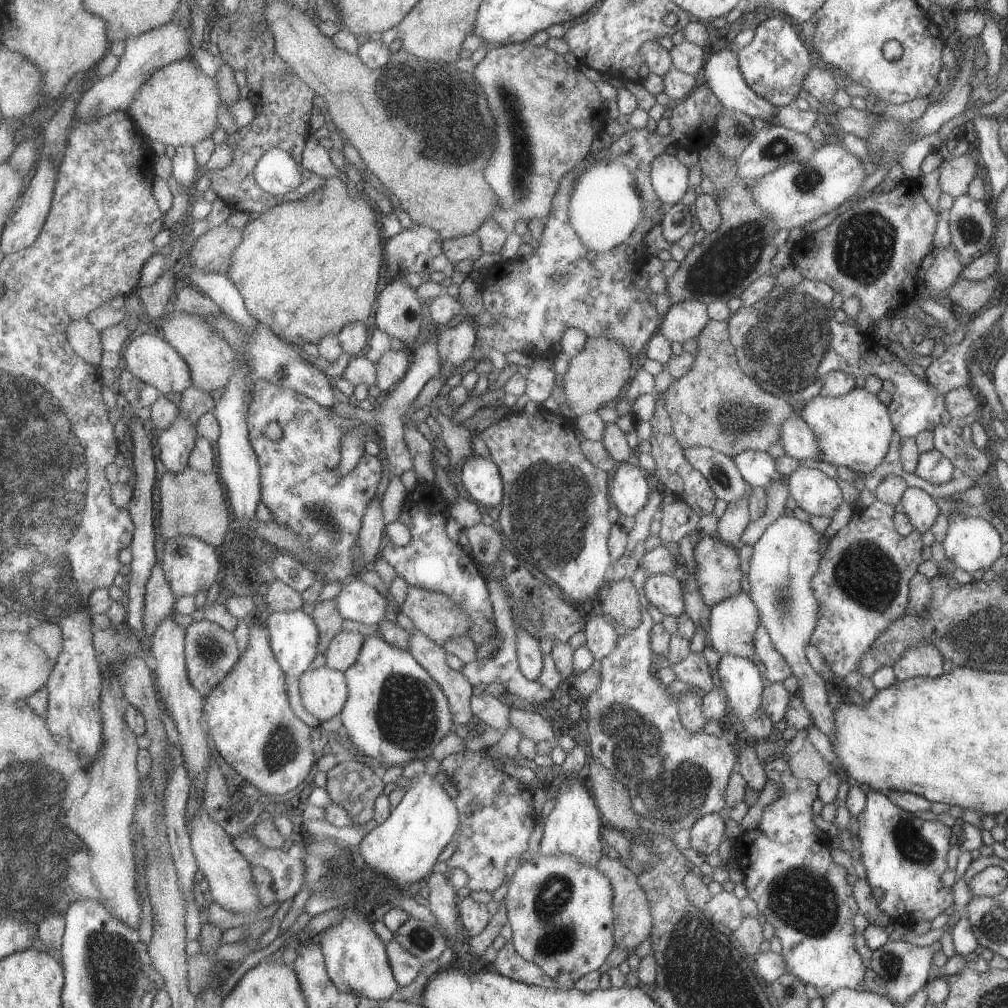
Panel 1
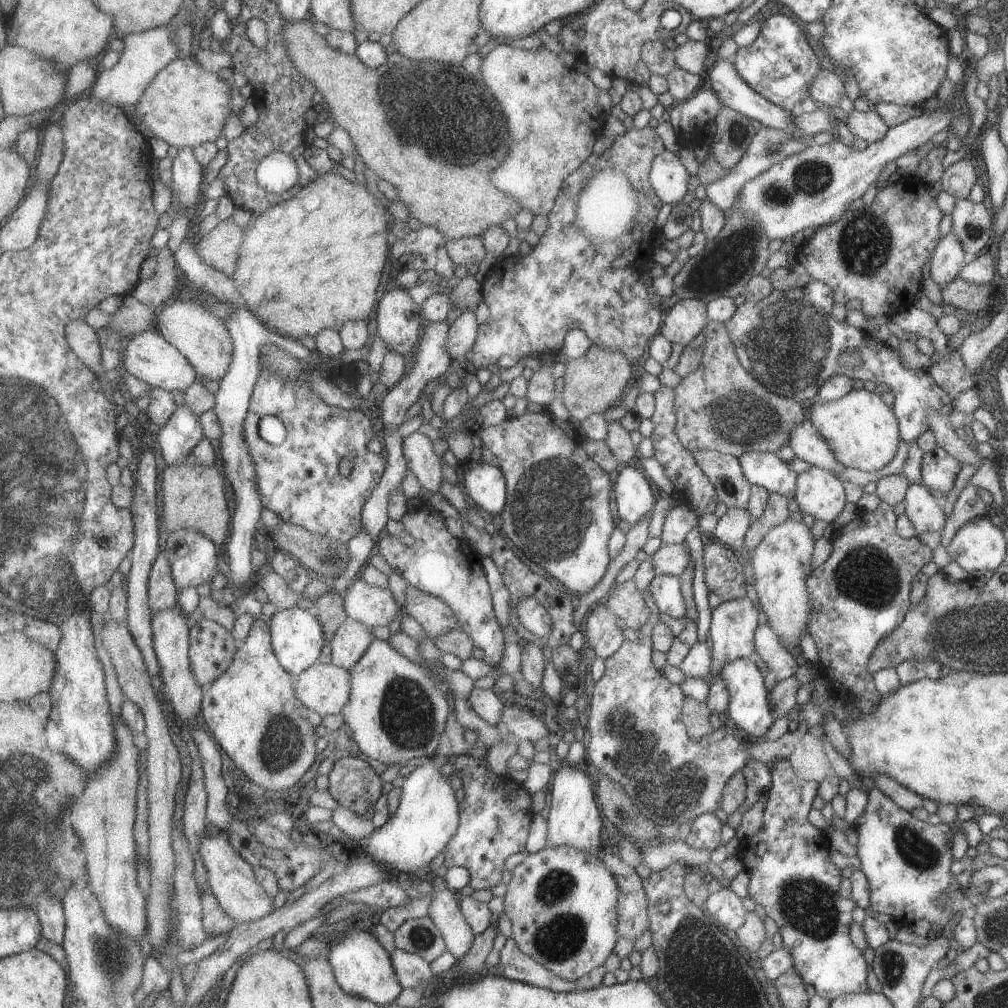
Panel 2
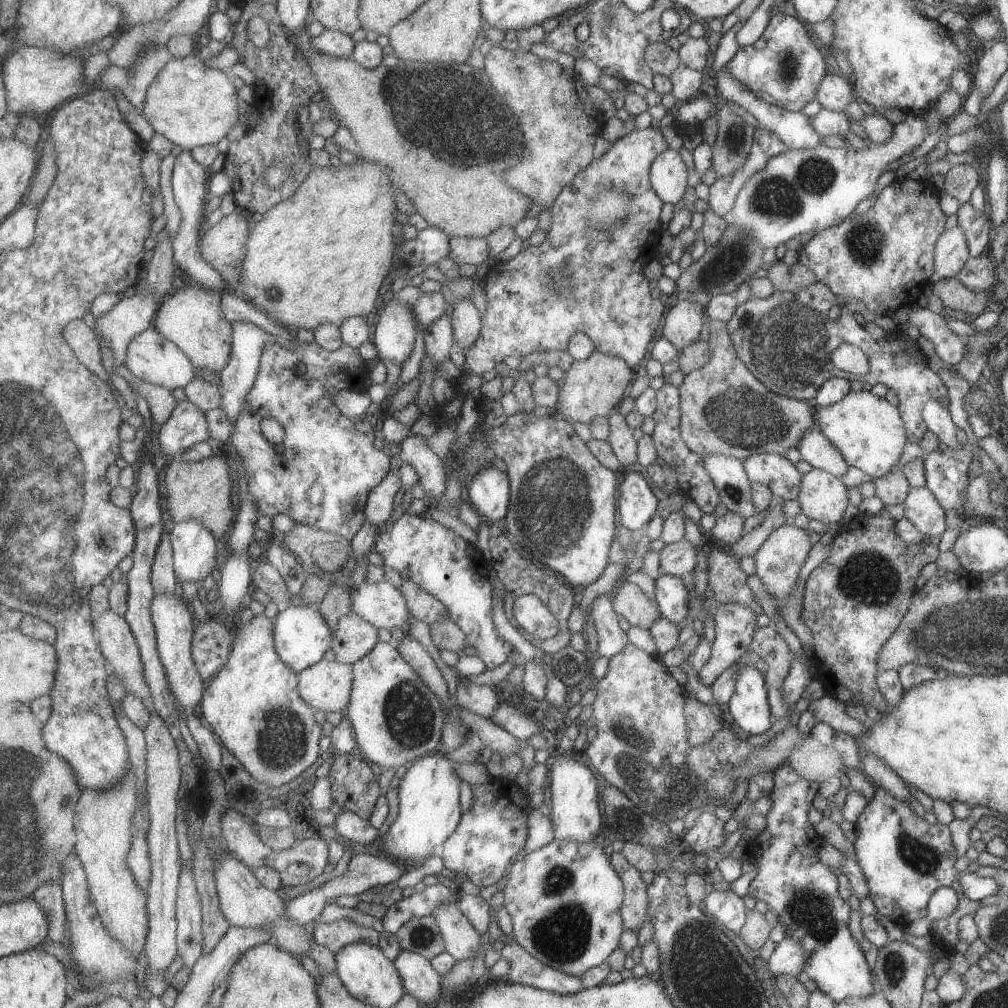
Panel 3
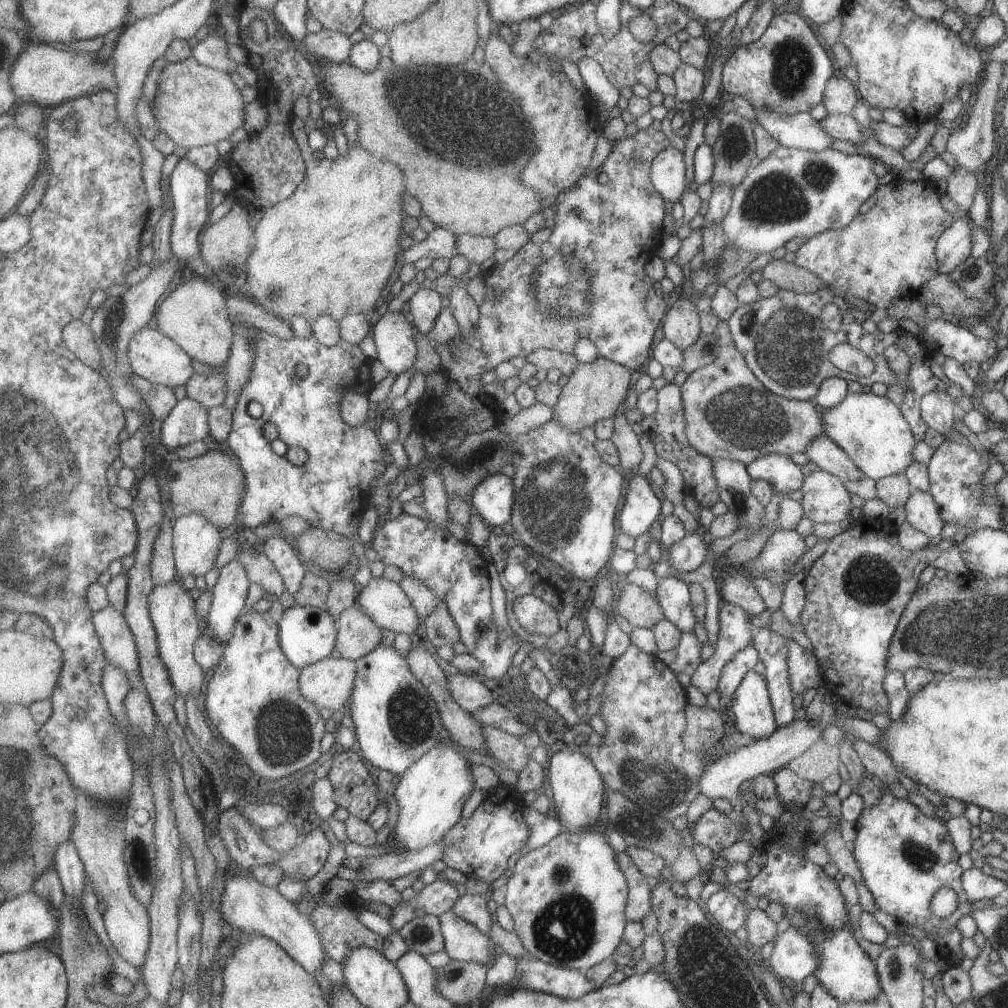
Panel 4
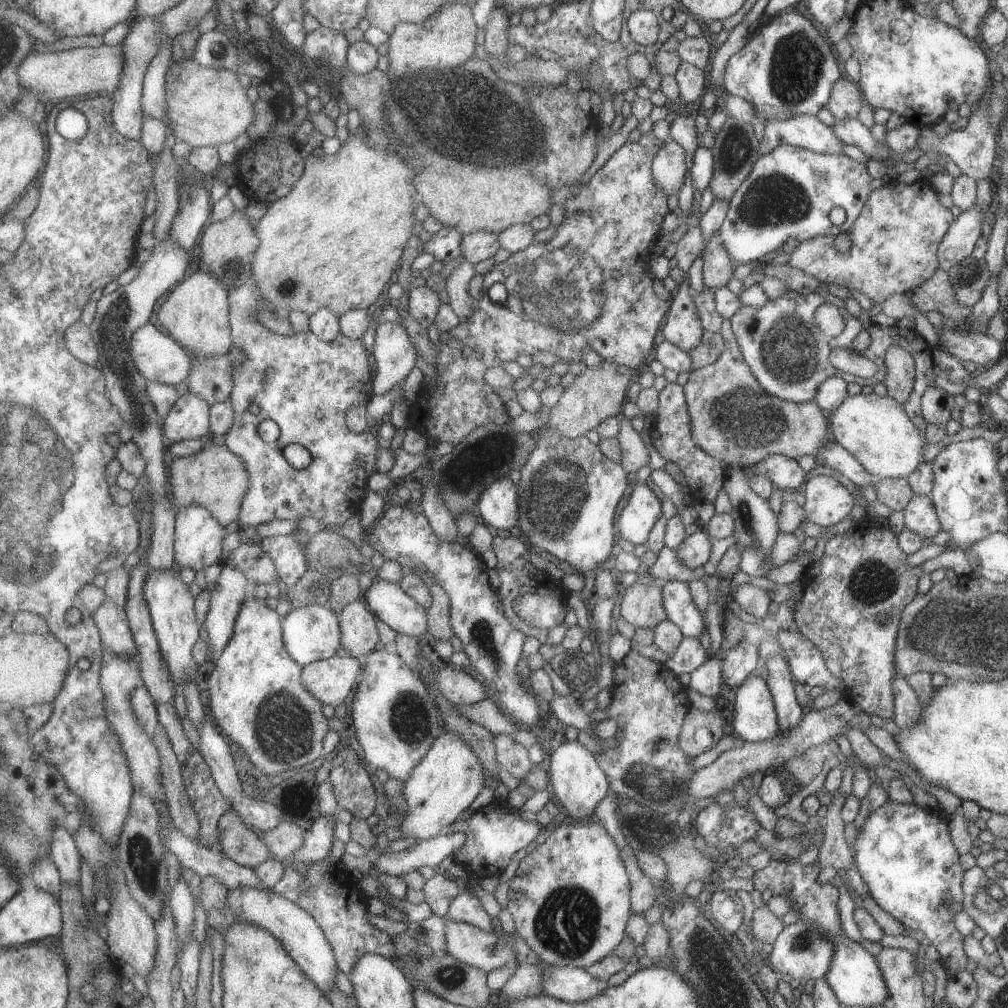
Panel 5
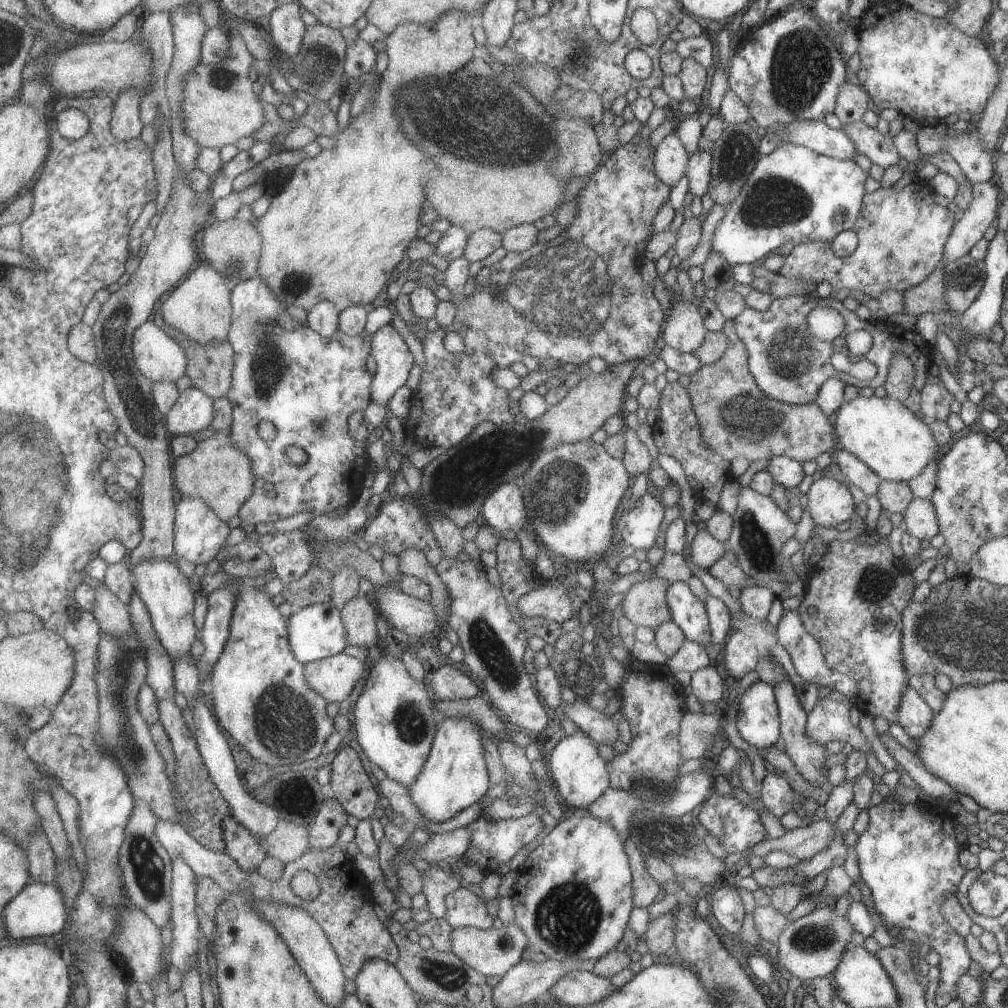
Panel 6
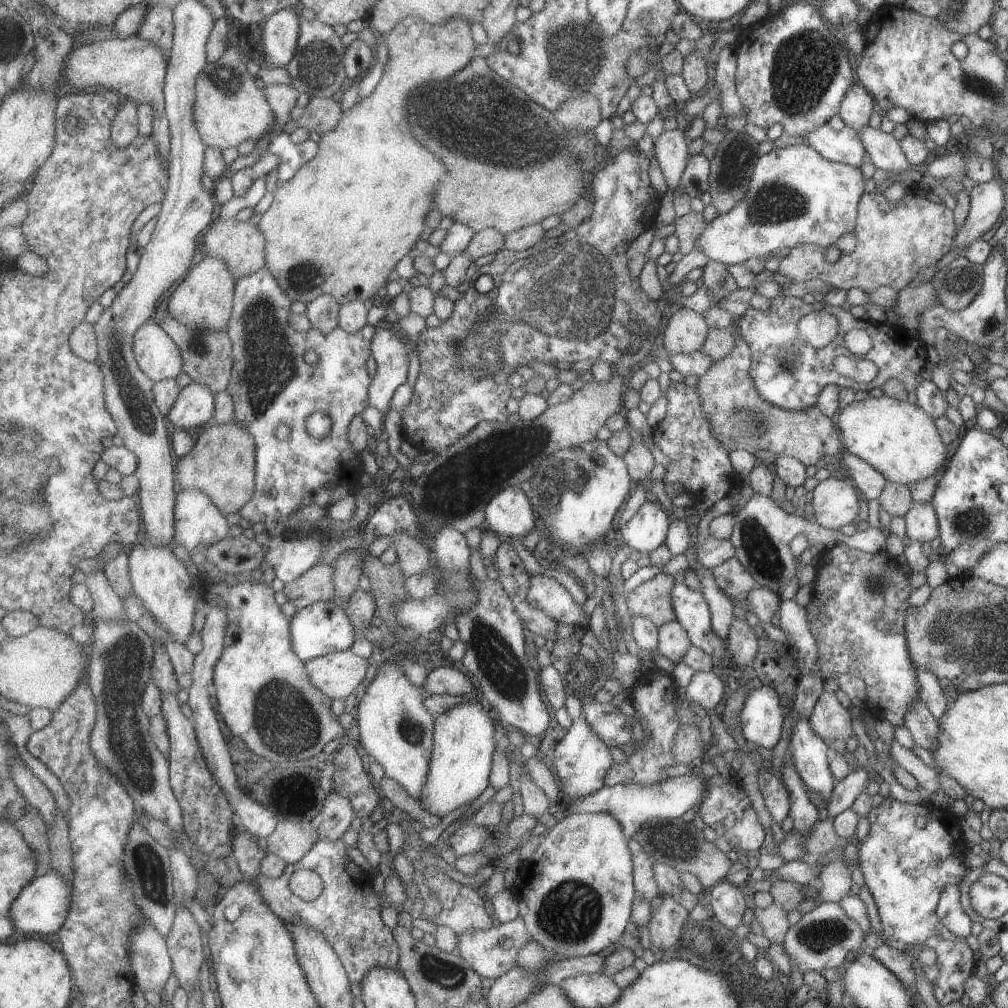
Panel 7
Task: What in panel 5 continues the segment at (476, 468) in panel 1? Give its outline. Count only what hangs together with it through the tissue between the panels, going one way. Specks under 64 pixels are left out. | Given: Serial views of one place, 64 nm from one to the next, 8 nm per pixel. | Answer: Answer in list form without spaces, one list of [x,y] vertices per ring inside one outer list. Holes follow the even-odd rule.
[[[509,478],[493,482],[481,494],[478,508],[484,522],[497,530],[509,531],[510,528],[518,527],[521,522],[518,484]]]

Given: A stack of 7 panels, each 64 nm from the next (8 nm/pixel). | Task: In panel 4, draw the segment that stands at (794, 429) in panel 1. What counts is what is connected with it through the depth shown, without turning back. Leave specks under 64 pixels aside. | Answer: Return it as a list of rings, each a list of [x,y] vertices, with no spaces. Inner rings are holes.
[[[819,434],[817,440],[813,438],[813,442],[807,444],[805,452],[808,461],[817,465],[817,468],[839,478],[839,480],[863,480],[865,474],[851,462],[851,458],[835,445],[826,435]]]

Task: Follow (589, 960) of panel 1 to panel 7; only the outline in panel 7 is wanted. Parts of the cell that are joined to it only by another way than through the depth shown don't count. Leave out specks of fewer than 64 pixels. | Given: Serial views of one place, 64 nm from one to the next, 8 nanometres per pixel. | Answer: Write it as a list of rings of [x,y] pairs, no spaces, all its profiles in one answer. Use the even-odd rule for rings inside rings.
[[[565,813],[528,861],[531,864],[527,864],[527,880],[518,879],[512,890],[518,897],[520,916],[527,924],[531,939],[545,946],[556,959],[599,955],[623,934],[635,897],[633,860],[629,840],[611,814]]]

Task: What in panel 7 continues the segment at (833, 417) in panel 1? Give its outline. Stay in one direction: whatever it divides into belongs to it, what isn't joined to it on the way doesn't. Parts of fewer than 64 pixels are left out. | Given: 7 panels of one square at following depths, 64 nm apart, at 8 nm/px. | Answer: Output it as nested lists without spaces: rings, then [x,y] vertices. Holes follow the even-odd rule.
[[[885,395],[880,398],[867,397],[865,400],[847,404],[843,410],[839,410],[834,421],[839,430],[841,443],[847,452],[873,466],[885,481],[907,486],[927,476],[938,476],[948,462],[950,449],[941,442],[935,422],[917,404],[908,401],[899,402]]]

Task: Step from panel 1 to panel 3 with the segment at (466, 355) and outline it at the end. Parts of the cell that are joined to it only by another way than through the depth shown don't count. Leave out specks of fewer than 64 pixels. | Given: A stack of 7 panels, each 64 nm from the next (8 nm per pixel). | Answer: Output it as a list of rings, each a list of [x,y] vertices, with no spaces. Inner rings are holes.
[[[461,300],[453,306],[453,328],[455,328],[455,342],[465,353],[481,336],[482,317],[477,306],[471,301]]]

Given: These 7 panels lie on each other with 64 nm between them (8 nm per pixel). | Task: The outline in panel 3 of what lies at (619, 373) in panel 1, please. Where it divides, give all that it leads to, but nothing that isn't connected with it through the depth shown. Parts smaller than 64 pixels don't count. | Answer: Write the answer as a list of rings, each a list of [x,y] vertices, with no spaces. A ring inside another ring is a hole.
[[[594,349],[589,358],[577,359],[569,368],[569,372],[565,373],[565,384],[560,393],[561,397],[555,415],[567,422],[586,425],[595,417],[608,417],[615,408],[615,404],[621,400],[629,380],[631,380],[631,370],[627,363],[619,358],[601,354]]]

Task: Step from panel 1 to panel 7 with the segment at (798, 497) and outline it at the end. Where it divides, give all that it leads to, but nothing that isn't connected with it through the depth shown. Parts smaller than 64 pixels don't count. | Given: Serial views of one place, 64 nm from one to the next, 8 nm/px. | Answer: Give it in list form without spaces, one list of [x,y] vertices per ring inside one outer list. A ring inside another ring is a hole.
[[[842,476],[828,477],[812,490],[813,521],[820,527],[838,530],[858,521],[858,506],[861,495],[856,495],[855,486]]]

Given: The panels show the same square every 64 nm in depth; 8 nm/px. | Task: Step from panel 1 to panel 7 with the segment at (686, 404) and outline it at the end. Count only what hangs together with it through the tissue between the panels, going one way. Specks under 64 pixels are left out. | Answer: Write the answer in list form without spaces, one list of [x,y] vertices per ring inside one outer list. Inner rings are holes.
[[[736,320],[728,326],[735,338],[733,348],[724,358],[709,366],[703,376],[699,376],[694,387],[701,402],[701,410],[709,420],[713,438],[723,449],[731,446],[732,450],[741,448],[755,454],[759,448],[775,455],[788,455],[799,460],[805,467],[815,465],[821,457],[839,456],[843,444],[835,421],[823,416],[816,406],[811,406],[809,410],[789,412],[759,398],[747,372],[750,367],[750,351],[737,334],[736,326]]]

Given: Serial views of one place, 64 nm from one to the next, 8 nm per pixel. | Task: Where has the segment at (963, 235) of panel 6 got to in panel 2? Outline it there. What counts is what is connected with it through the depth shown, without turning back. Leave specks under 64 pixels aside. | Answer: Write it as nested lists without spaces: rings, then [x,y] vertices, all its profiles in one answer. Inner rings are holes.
[[[949,232],[944,238],[935,242],[932,251],[929,278],[938,287],[944,287],[951,279],[958,276],[965,266],[968,257],[958,243],[958,238],[953,232]]]

